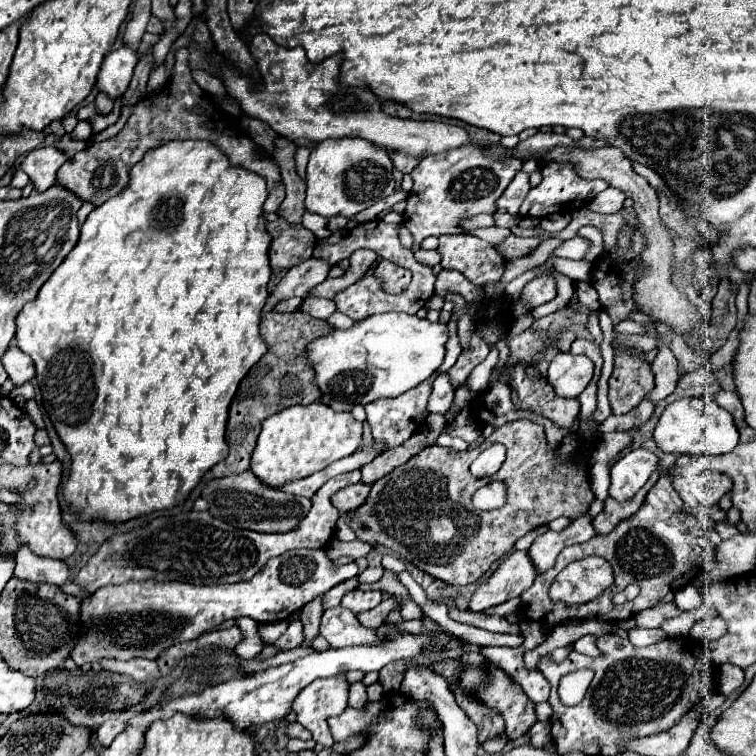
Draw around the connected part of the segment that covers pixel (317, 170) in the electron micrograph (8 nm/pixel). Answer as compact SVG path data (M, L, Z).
M343 137L325 139L321 143L305 143L305 147L311 149L307 163L305 197L305 209L311 213L319 213L323 217L353 217L379 199L391 195L395 189L393 161L383 147L377 147L371 141L365 141L361 137Z

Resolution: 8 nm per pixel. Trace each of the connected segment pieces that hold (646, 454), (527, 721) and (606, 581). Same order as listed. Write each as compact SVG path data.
M631 449L623 453L611 467L609 495L617 501L631 499L659 467L659 457L649 449Z
M489 661L485 665L481 665L481 667L469 667L469 665L465 665L463 687L469 693L477 695L485 705L493 707L495 711L499 711L503 715L509 739L517 739L517 737L525 735L529 731L529 727L537 721L537 717L535 717L535 705L525 697L525 693L521 693L521 687L513 685L505 677L505 673L499 667L493 667L493 663L489 663Z
M587 557L567 565L553 581L549 596L555 603L583 605L615 585L611 565L601 557Z

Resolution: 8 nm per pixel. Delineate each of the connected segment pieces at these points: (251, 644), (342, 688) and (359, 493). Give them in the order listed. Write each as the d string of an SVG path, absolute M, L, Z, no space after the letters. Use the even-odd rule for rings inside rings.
M249 617L238 618L235 622L243 634L243 639L235 647L237 655L247 660L258 659L263 649L263 643L258 634L259 624Z
M327 677L309 683L293 701L297 721L313 733L313 741L323 747L331 747L335 741L329 733L327 719L345 711L349 683L341 677Z
M355 483L355 485L349 485L341 491L337 491L333 497L331 497L331 503L341 511L341 513L347 513L347 511L353 511L357 509L357 505L361 505L365 501L365 497L369 495L369 487L371 485L365 485L365 483Z

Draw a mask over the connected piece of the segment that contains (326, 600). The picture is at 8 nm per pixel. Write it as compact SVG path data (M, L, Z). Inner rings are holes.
M349 579L349 581L343 581L341 585L335 585L333 589L329 589L329 591L323 595L323 609L337 607L339 601L341 601L341 597L343 597L347 591L355 589L355 587L357 587L357 579Z

